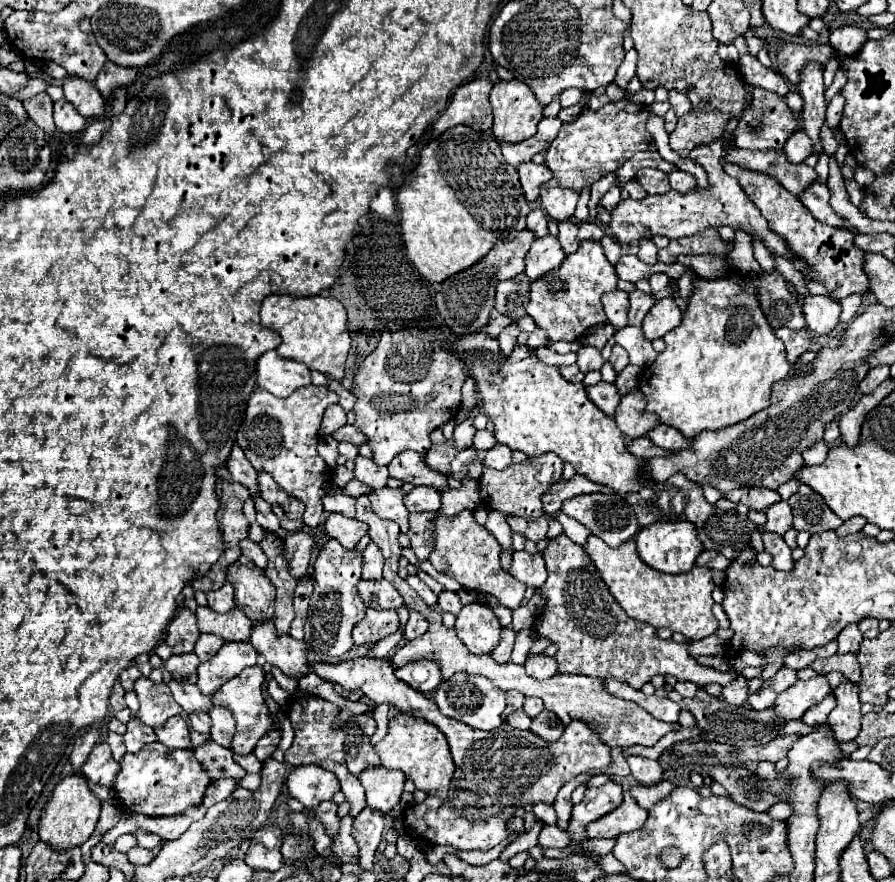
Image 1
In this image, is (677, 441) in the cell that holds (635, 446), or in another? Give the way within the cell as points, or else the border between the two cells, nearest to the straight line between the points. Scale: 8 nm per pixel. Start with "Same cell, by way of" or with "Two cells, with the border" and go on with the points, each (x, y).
Two cells, with the border (646, 435), (647, 438), (651, 439), (658, 447), (661, 447), (662, 449), (667, 449), (669, 452)

